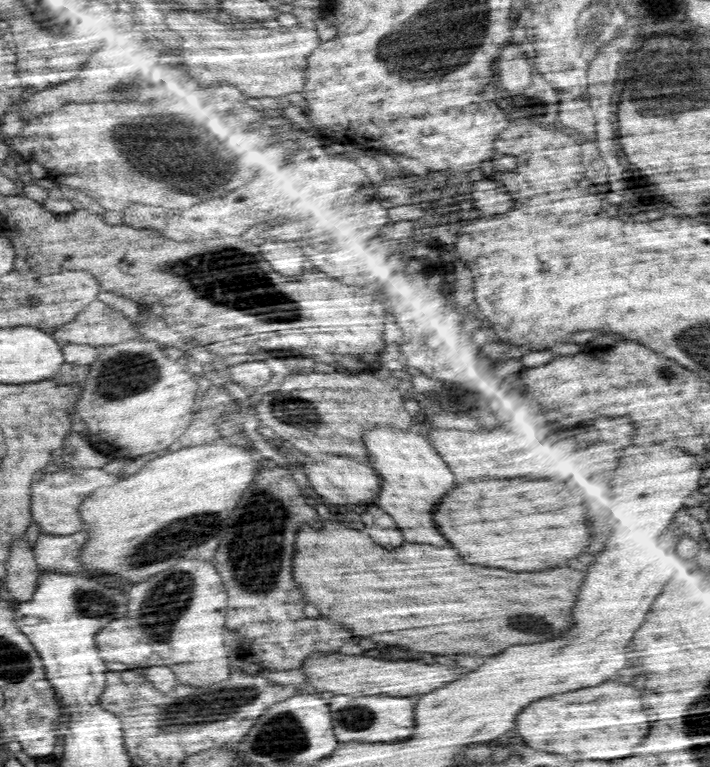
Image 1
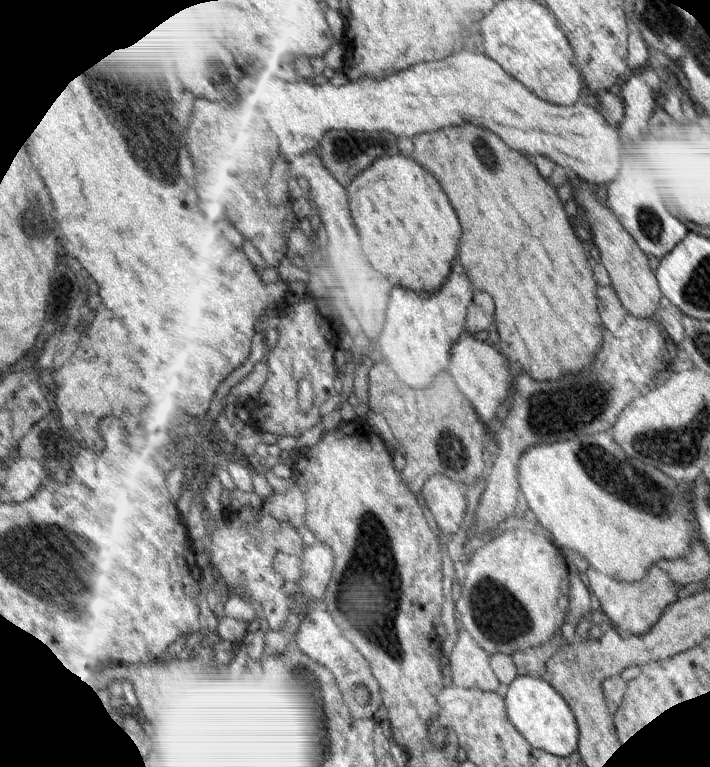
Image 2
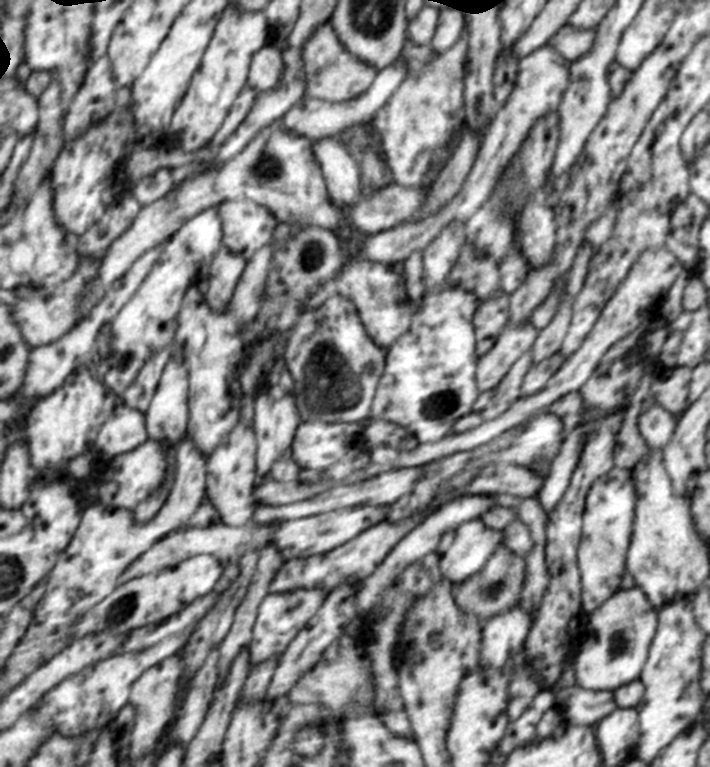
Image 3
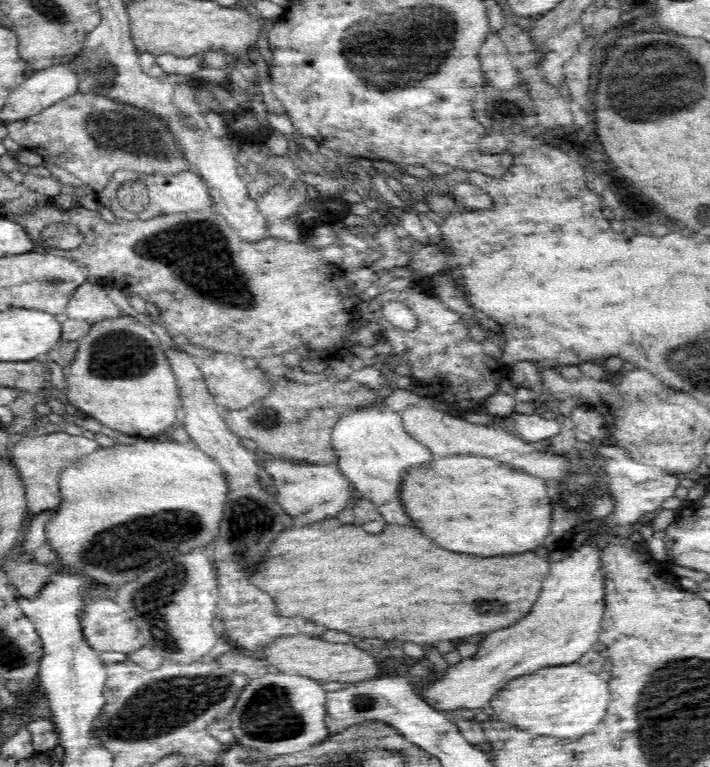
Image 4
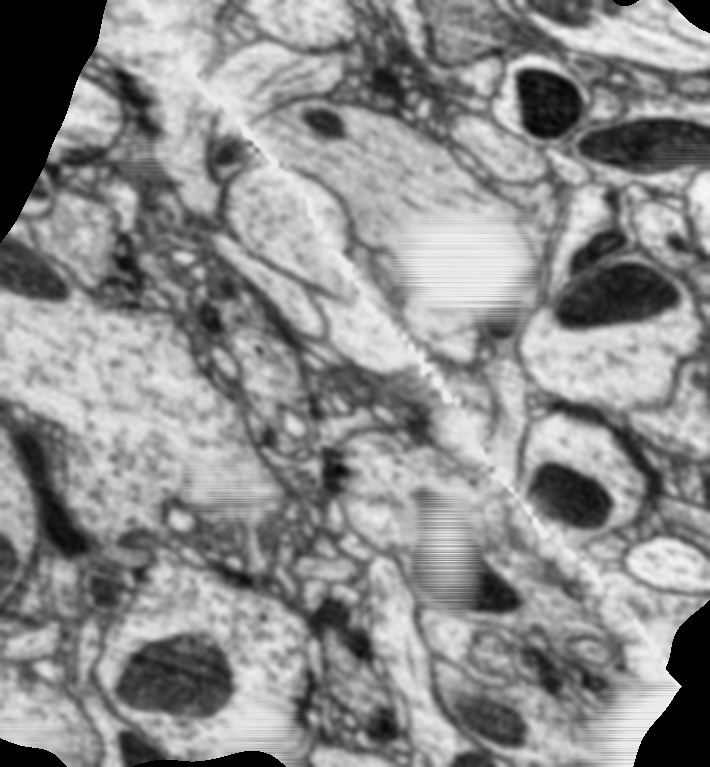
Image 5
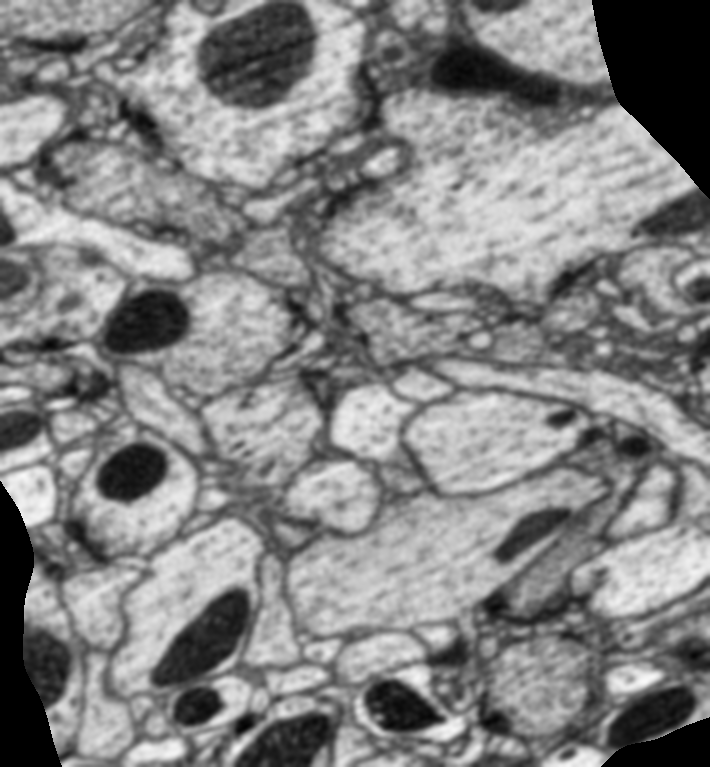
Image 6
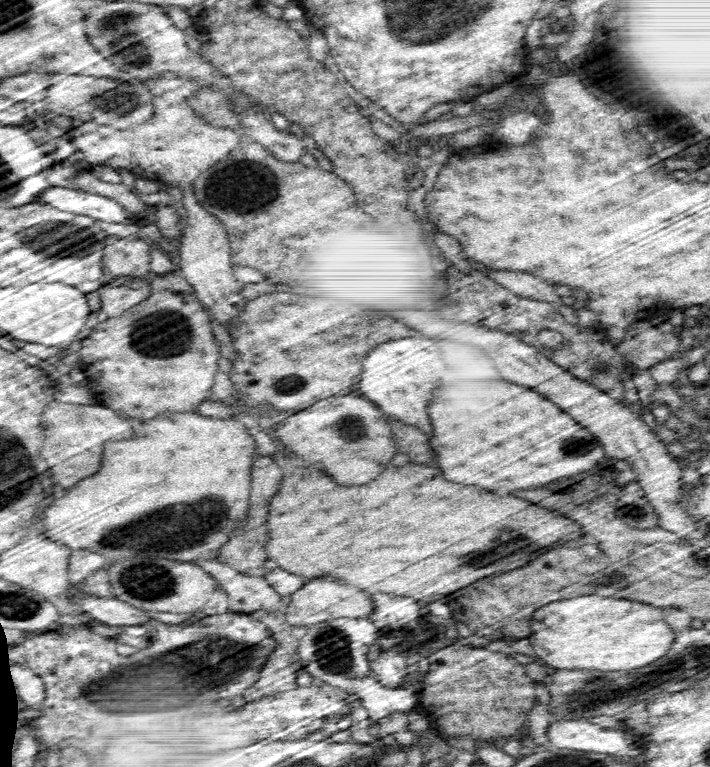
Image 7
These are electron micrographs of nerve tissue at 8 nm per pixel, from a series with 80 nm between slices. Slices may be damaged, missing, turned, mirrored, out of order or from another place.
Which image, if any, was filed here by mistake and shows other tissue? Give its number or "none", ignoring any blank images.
3

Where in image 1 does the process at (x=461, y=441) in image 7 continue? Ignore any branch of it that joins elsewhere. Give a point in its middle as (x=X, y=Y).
(x=515, y=526)

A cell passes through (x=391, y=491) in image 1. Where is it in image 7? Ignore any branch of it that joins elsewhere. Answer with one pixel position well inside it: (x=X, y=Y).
(x=401, y=377)

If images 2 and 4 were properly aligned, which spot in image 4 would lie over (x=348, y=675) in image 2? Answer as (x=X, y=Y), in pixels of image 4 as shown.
(x=154, y=199)

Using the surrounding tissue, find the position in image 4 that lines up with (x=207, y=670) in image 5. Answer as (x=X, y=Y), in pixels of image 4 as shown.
(x=365, y=62)

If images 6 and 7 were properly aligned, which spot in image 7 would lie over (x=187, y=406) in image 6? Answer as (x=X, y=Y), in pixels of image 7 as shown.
(x=245, y=290)

